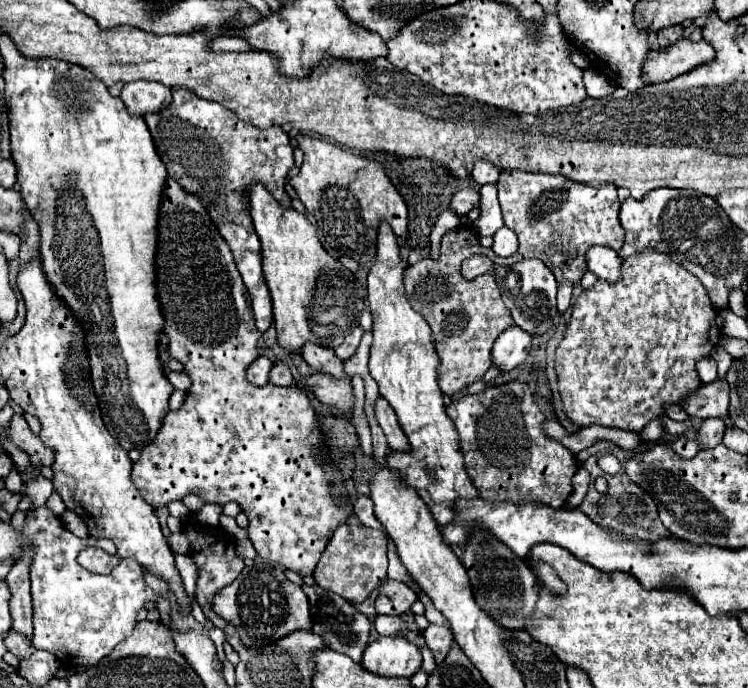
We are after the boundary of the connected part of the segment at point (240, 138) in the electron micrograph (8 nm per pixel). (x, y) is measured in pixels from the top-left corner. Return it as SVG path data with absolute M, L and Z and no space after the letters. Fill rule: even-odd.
M179 86L173 88L173 102L159 112L145 114L145 122L169 176L175 178L187 192L195 192L203 198L211 220L235 256L235 264L251 296L255 326L259 332L265 332L273 322L273 304L261 268L261 244L253 222L249 220L247 192L251 182L263 182L283 206L291 206L291 198L285 192L285 178L293 168L293 148L289 144L289 136L279 126L261 130L245 124L235 112L217 102L203 100L191 90Z

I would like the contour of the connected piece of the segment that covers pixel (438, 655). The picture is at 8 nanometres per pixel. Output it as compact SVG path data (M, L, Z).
M429 624L429 628L423 632L425 636L425 642L427 646L433 650L433 656L435 656L435 662L439 664L445 656L447 656L447 650L451 648L451 642L453 642L453 634L447 626L437 626L437 624Z

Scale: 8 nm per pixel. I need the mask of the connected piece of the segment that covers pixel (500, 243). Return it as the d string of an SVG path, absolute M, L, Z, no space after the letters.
M503 226L495 236L493 236L493 252L497 254L497 256L511 256L511 254L515 254L517 252L517 248L519 248L519 242L517 242L517 236L515 236L515 232L511 232L507 226Z

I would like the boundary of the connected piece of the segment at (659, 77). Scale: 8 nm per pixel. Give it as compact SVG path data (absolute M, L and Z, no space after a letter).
M681 38L671 46L653 50L647 58L645 74L651 84L673 80L695 66L703 66L715 60L715 50L707 40L693 42L691 38Z

